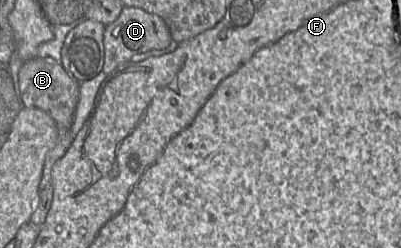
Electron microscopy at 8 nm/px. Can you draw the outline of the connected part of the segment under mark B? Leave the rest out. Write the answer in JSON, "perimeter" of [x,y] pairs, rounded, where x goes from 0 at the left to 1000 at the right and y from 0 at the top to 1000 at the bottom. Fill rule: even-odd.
{"perimeter":[[[90,230],[62,246],[47,298],[47,363],[60,431],[97,435],[117,452],[137,488],[145,524],[145,565],[112,637],[102,730],[87,843],[77,867],[75,899],[102,919],[127,835],[130,770],[130,681],[135,661],[152,641],[182,573],[177,512],[185,484],[187,444],[197,407],[200,359],[192,331],[137,238],[127,230]]]}

